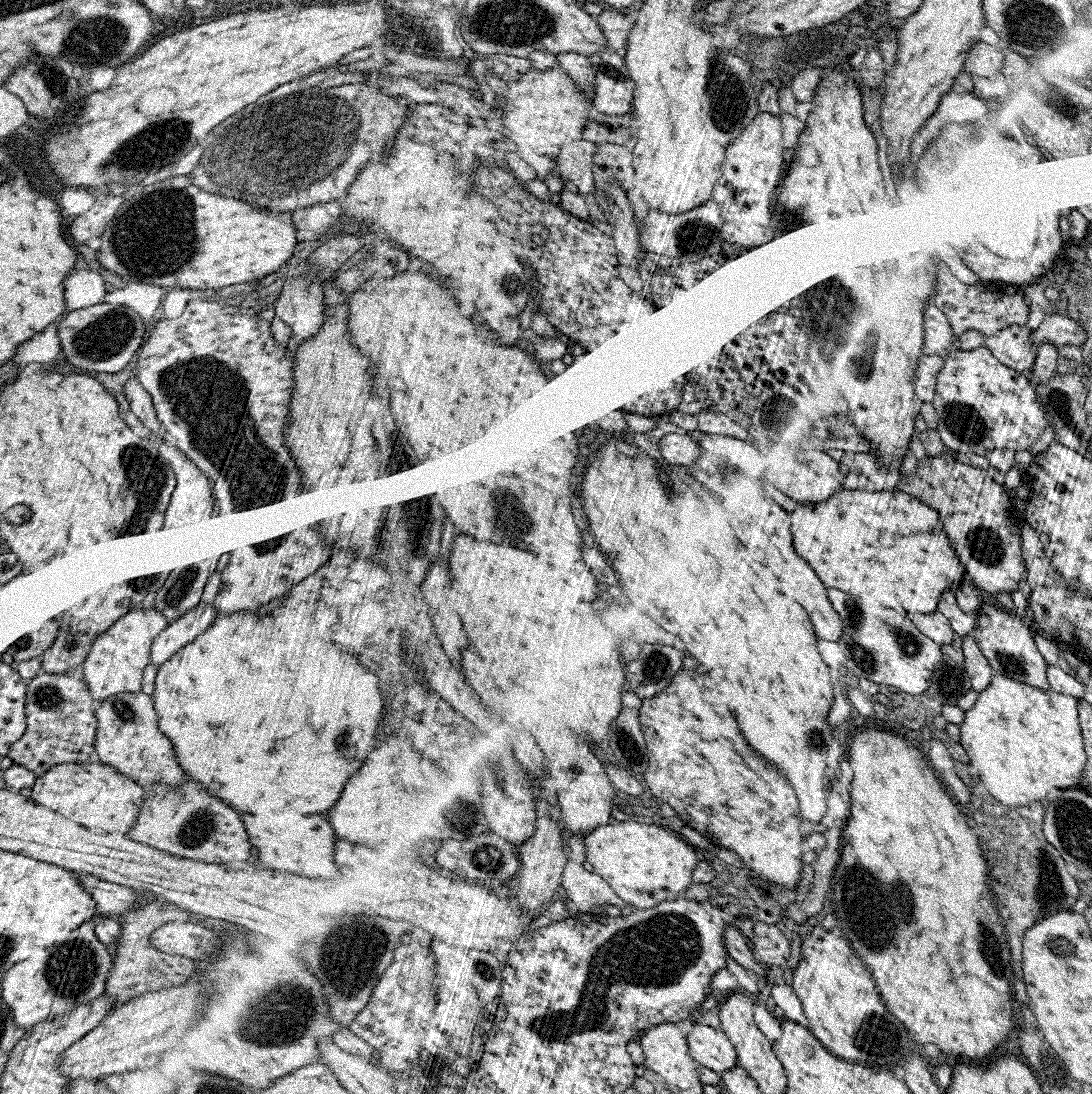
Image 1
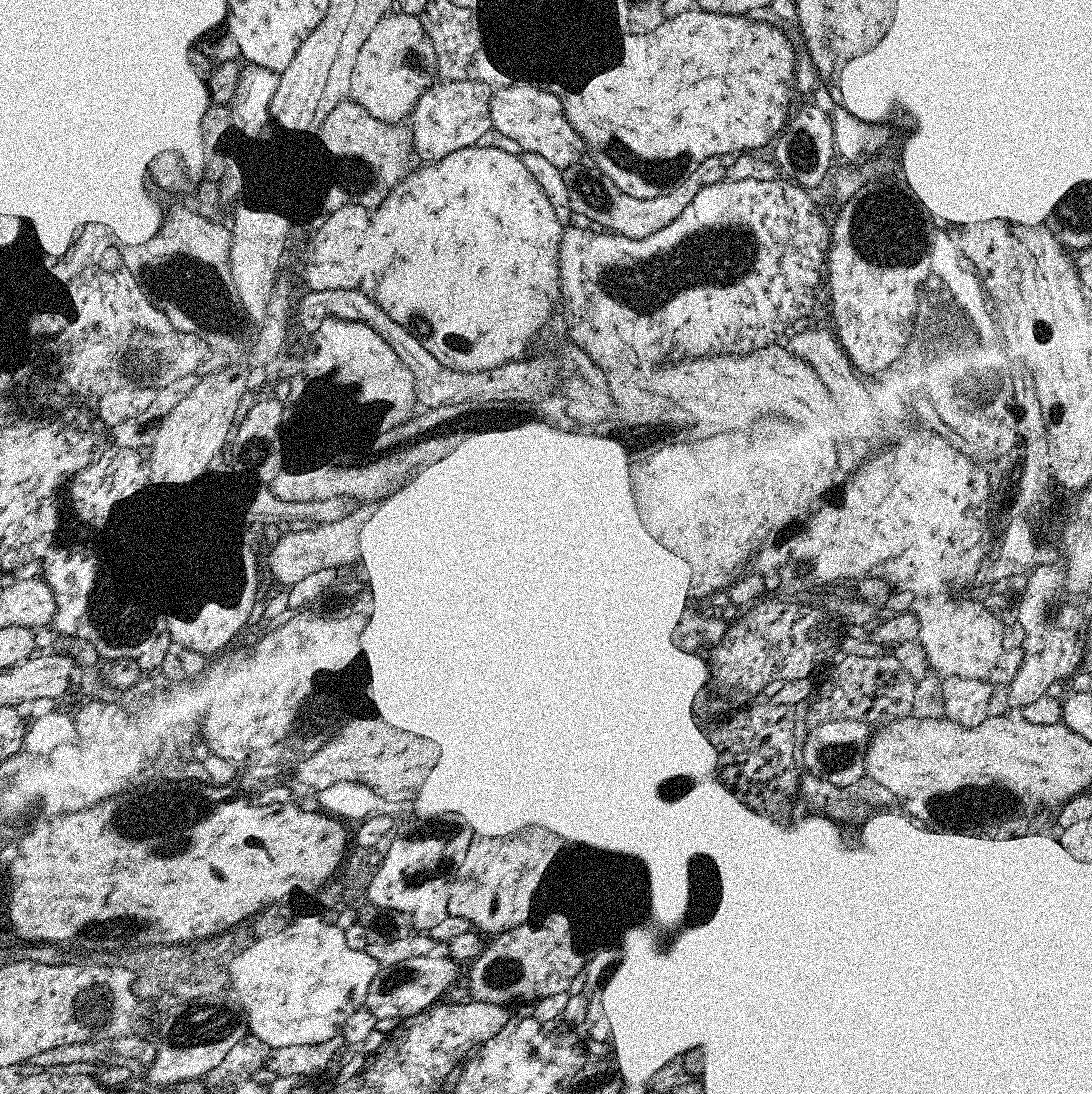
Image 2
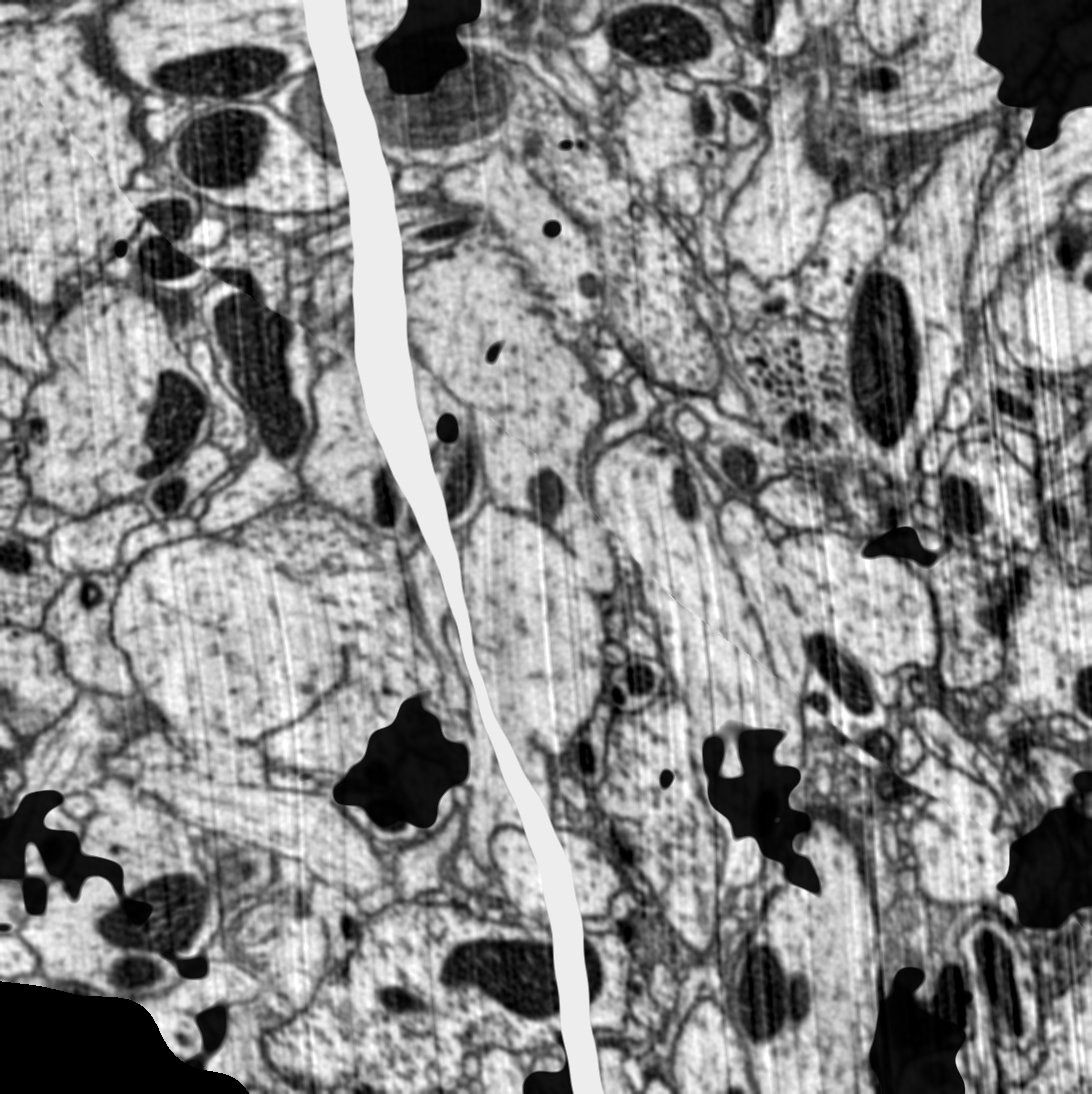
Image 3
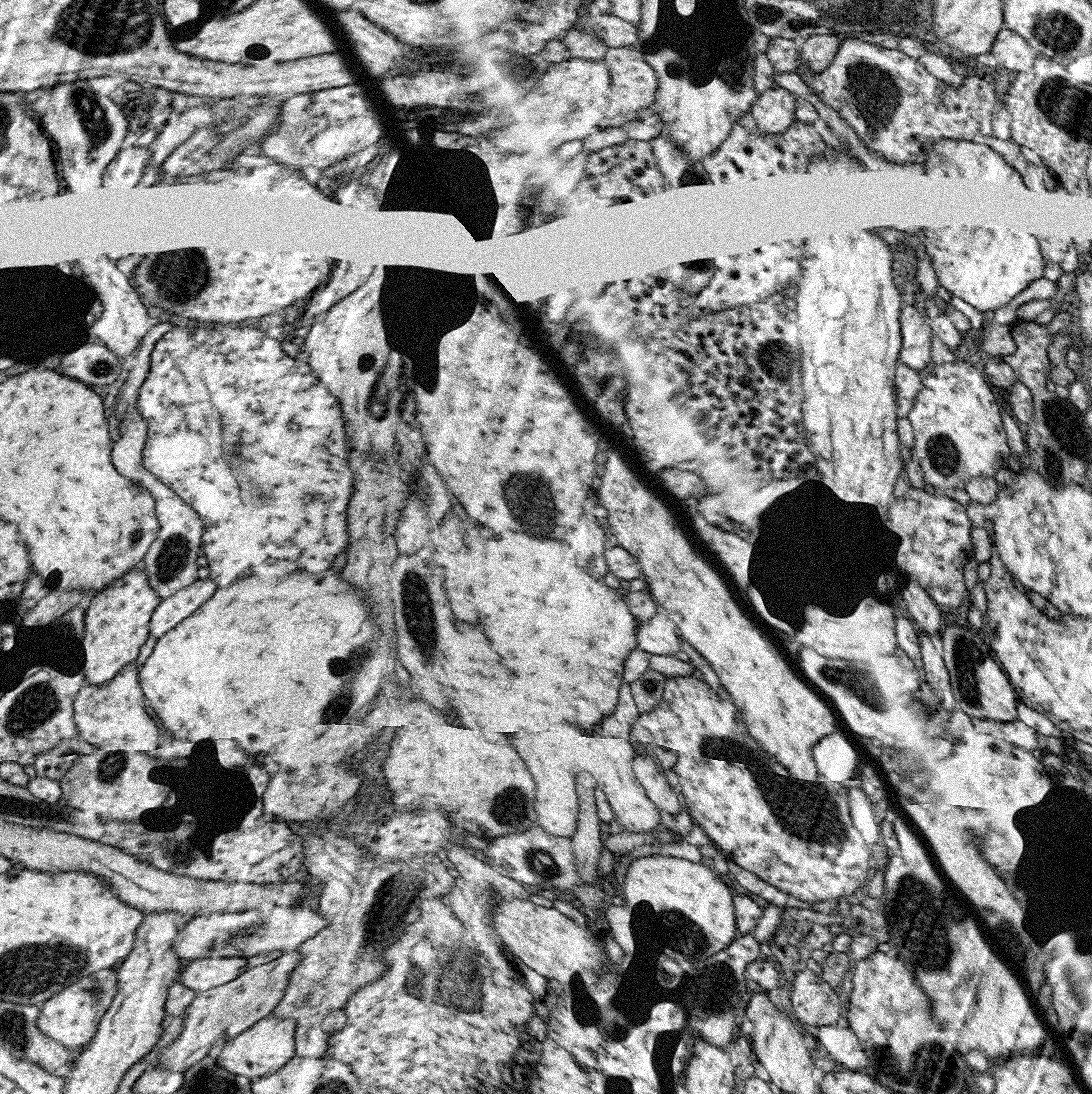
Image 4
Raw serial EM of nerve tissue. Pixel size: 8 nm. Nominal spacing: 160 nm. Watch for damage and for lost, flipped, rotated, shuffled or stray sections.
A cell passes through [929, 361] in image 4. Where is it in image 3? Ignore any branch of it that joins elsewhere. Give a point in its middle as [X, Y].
[962, 408]

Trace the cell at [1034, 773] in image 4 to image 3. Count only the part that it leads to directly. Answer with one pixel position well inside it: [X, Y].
[968, 845]

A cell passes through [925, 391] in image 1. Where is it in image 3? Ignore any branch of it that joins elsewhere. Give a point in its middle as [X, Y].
[938, 448]

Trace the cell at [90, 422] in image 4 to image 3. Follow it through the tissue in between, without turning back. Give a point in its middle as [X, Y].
[121, 408]

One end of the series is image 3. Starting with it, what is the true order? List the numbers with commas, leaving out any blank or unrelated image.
3, 1, 2, 4

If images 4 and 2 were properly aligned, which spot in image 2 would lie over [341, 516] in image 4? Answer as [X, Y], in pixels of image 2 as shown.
[625, 362]

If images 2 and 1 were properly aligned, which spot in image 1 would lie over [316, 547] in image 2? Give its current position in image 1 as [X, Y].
[585, 775]

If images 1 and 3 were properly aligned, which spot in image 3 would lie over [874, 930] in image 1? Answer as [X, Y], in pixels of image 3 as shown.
[773, 1014]

